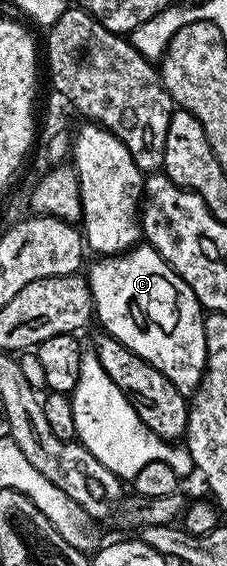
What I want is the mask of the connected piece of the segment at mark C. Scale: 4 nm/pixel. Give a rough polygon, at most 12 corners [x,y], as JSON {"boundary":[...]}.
{"boundary":[[147,243],[86,280],[101,330],[195,393],[206,313]]}

